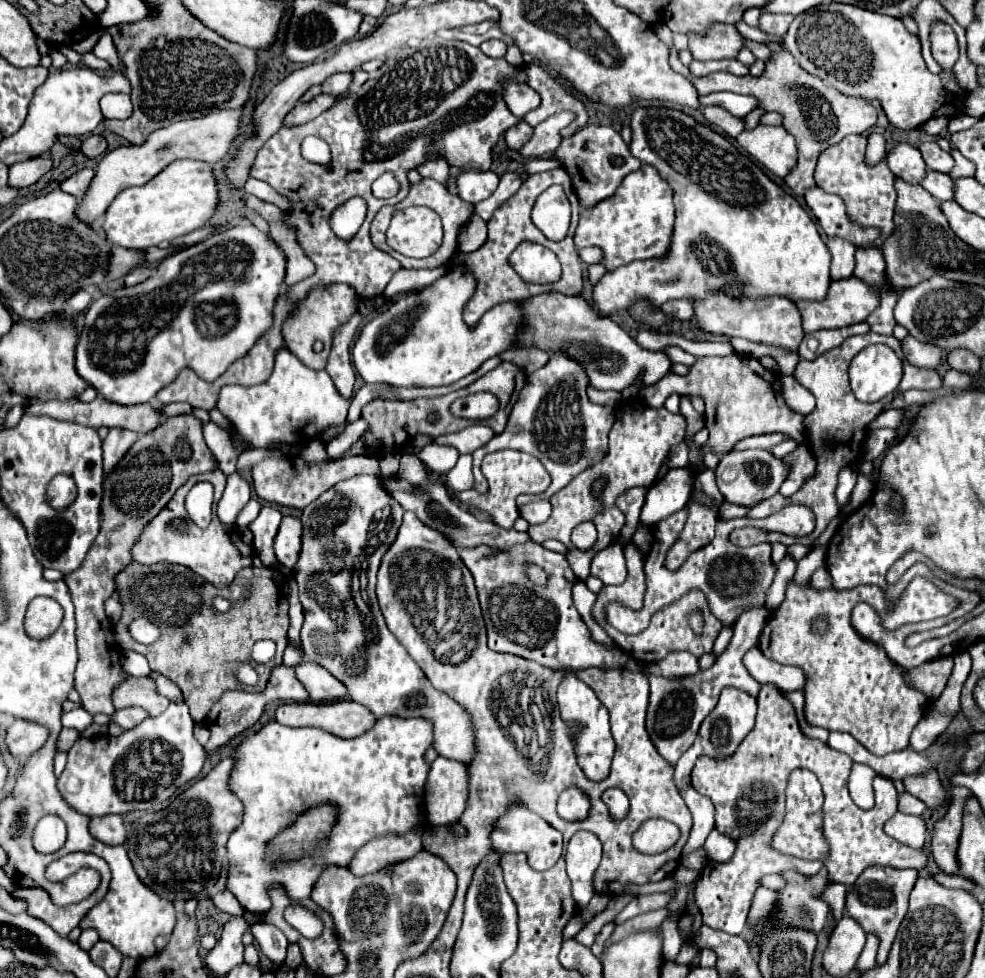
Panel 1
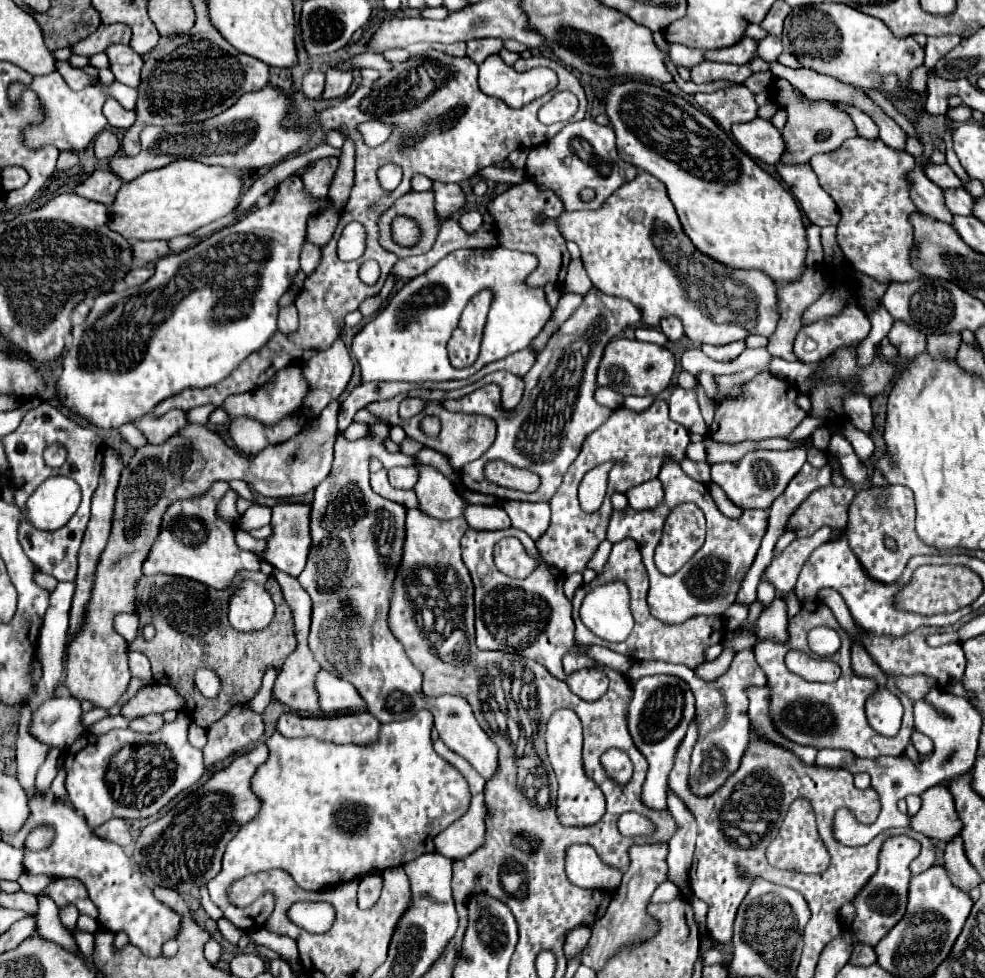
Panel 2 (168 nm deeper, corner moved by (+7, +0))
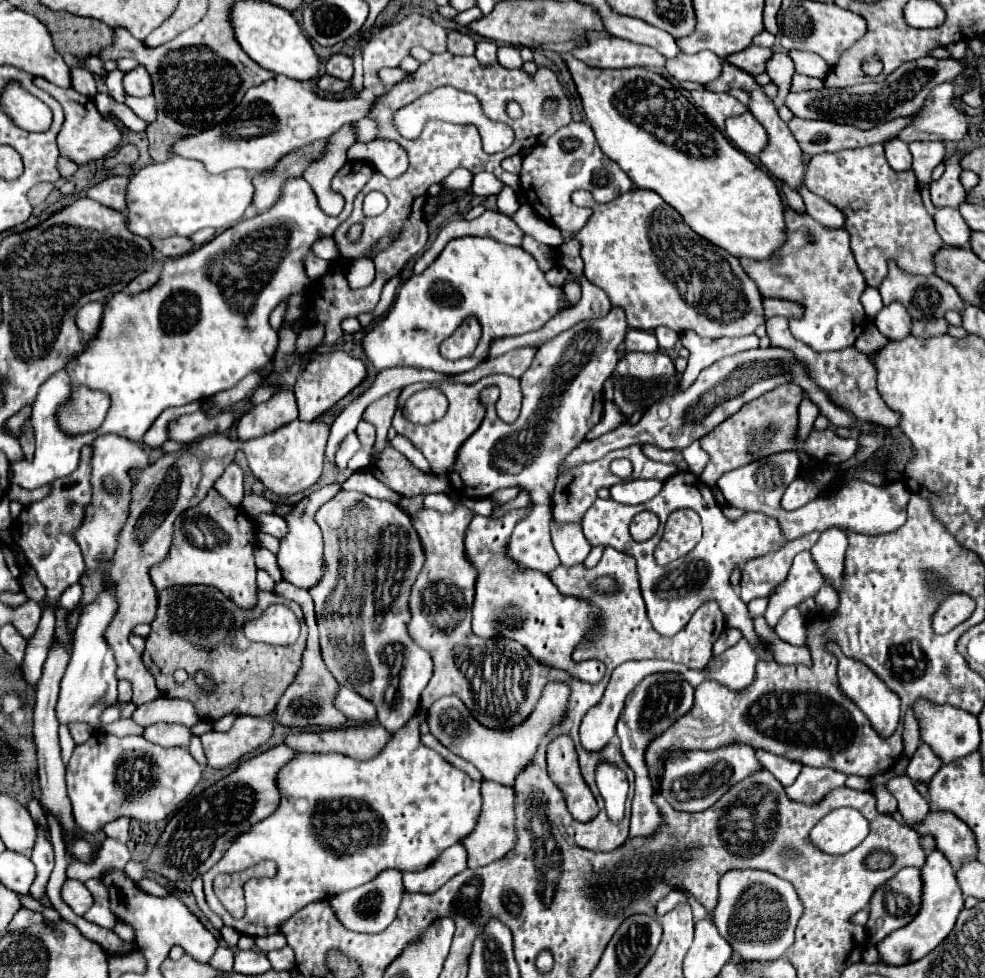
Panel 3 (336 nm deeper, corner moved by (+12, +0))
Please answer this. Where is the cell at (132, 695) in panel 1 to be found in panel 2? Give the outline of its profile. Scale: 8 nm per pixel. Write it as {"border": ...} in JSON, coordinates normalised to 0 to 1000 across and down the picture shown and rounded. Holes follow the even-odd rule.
{"border":[[[153,699],[143,703],[133,716],[129,716],[123,724],[125,734],[139,734],[153,728],[165,730],[168,726],[186,726],[186,714],[174,703],[165,699]]]}

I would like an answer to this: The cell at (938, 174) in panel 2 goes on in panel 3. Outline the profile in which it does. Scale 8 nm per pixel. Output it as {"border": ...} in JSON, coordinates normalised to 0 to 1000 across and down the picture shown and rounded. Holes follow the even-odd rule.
{"border":[[[966,157],[962,164],[958,164],[958,178],[952,186],[944,188],[944,200],[946,200],[946,209],[950,213],[969,213],[973,215],[975,209],[981,207],[981,194],[975,188],[975,157]]]}

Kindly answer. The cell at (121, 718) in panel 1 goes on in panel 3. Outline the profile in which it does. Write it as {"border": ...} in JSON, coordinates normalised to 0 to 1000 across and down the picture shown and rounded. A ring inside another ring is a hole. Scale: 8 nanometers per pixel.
{"border":[[[160,740],[160,742],[150,742],[146,748],[146,755],[166,763],[166,765],[177,765],[177,763],[191,763],[195,755],[195,746],[185,742],[185,740]]]}

